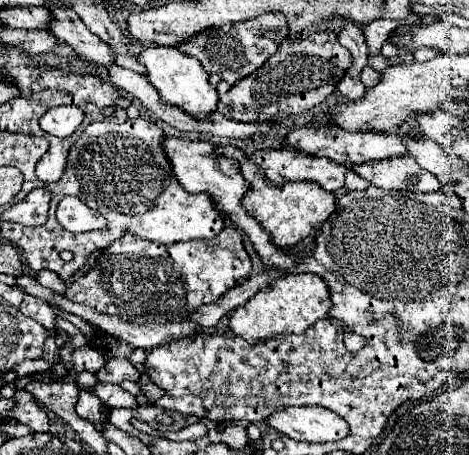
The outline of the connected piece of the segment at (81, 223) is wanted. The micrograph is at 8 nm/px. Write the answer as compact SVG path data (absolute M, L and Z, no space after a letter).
M73 195L61 199L57 207L57 221L72 233L100 229L103 225L107 225L107 219L101 213L97 213L95 209L89 209L81 199Z

